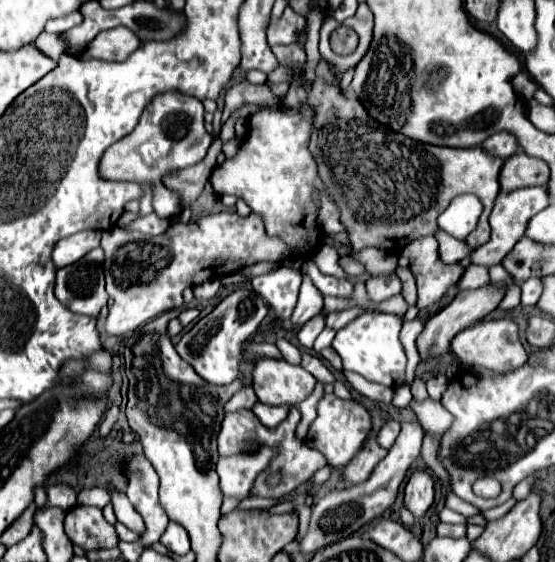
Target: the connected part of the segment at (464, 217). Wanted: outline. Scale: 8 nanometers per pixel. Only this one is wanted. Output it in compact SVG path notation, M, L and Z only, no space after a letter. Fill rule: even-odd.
M459 195L451 201L451 205L439 215L437 223L443 231L453 235L459 241L465 241L471 233L471 201L469 195Z

